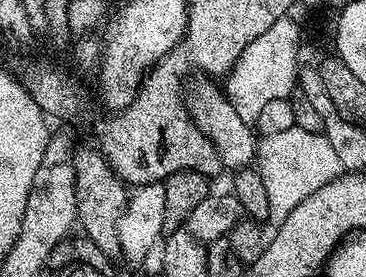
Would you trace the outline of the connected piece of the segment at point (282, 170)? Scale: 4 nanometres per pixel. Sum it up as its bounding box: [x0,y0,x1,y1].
[256,126,342,227]

